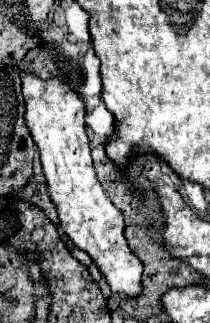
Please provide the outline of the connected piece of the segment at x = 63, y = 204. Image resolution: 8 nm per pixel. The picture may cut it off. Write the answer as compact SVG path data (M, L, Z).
M22 72L22 92L26 100L26 124L40 150L48 194L58 208L60 228L78 250L90 254L98 270L104 274L108 286L116 294L128 298L140 296L142 262L128 248L128 242L124 238L122 212L110 202L96 178L84 124L84 102L68 84L56 78L40 80L30 72Z

